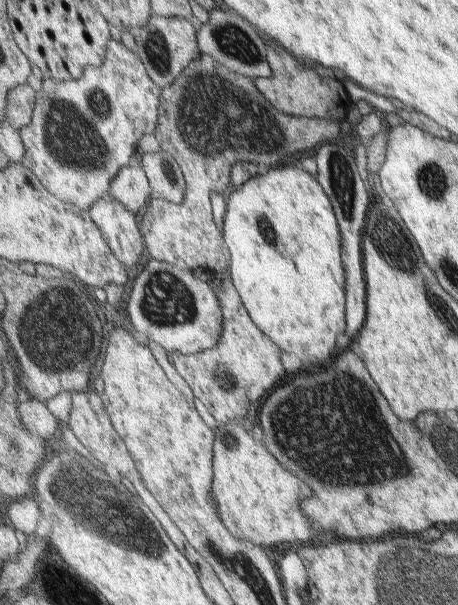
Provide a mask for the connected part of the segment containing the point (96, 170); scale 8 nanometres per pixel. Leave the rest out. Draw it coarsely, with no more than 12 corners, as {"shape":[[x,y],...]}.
{"shape":[[115,40],[42,80],[21,163],[89,211],[155,134],[163,90]]}

